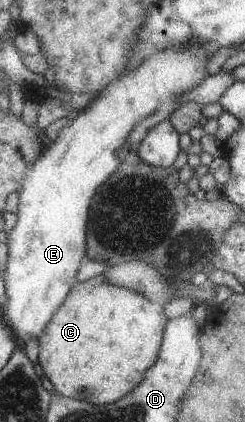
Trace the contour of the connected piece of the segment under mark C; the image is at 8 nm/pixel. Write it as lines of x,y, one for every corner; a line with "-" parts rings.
102,274
82,282
76,281
37,336
37,361
43,372
42,377
49,380
54,392
59,395
86,401
91,405
110,404
130,392
140,382
144,370
154,364
166,321
162,306
138,291
108,284

